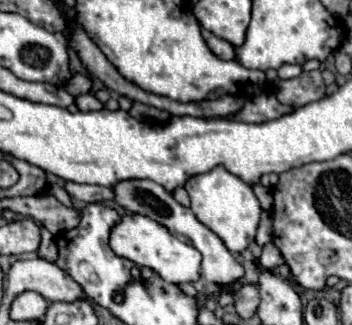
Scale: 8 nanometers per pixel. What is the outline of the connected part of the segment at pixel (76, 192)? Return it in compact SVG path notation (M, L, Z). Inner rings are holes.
M66 182L64 184L66 192L80 200L80 202L102 202L102 200L112 200L112 190L106 186L90 186L90 184L76 184L76 182Z

